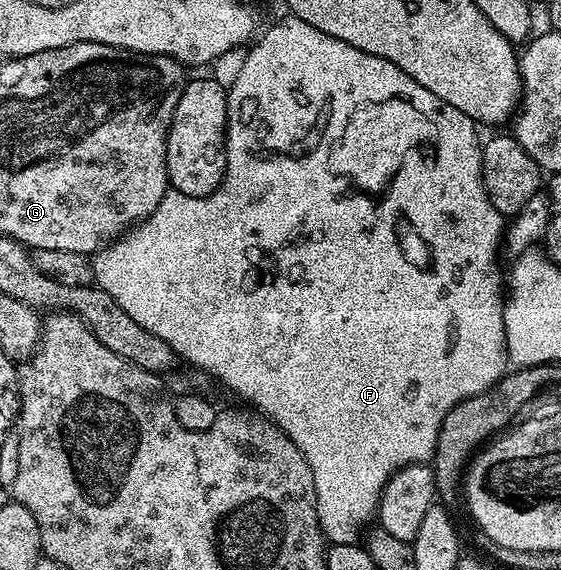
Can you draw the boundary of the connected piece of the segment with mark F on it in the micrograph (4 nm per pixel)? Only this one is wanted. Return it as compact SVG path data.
M286 16L280 20L276 26L271 26L267 31L258 35L257 41L250 47L251 51L246 54L243 46L229 48L229 52L221 52L215 62L210 63L209 74L217 80L227 90L227 167L225 176L221 184L209 196L204 198L194 198L185 196L181 192L168 189L167 195L157 204L157 208L149 217L138 226L127 231L118 240L106 245L91 258L91 271L95 274L94 285L101 287L125 312L136 322L141 324L153 336L161 336L169 348L180 359L192 362L199 370L204 370L207 374L212 374L223 386L228 386L235 394L240 394L247 402L252 402L256 406L262 417L272 421L293 444L305 456L309 468L313 472L313 484L315 485L315 495L317 496L317 516L319 517L319 527L323 530L323 537L328 543L356 544L360 541L359 529L367 521L376 517L379 509L379 498L383 494L383 489L388 480L396 474L403 466L413 466L416 464L430 463L431 457L435 454L437 444L437 432L441 428L441 420L461 400L469 400L469 396L477 396L494 386L503 377L509 366L507 356L507 341L503 331L503 304L505 301L505 290L501 285L501 274L499 278L499 266L495 263L495 257L501 254L501 243L505 238L505 216L493 208L493 204L488 200L487 193L483 187L483 177L481 176L481 137L477 131L477 123L465 112L457 112L453 104L445 104L429 88L421 88L413 76L401 72L397 64L393 64L389 59L382 58L369 52L361 52L361 48L353 48L353 44L345 44L317 28L313 24L305 24L305 20L294 16Z

